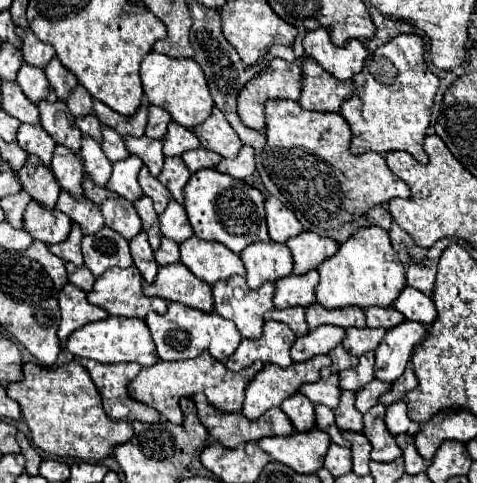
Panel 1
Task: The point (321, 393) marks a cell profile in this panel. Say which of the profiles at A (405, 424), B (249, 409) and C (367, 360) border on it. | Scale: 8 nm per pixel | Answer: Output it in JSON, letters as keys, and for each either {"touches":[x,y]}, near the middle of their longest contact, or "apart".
{"A":"apart","B":{"touches":[308,382]},"C":{"touches":[338,383]}}

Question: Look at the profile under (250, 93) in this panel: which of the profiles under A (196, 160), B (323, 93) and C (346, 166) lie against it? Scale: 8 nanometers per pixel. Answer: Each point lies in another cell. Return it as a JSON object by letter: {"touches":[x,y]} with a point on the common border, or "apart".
{"A":"apart","B":{"touches":[301,80]},"C":{"touches":[273,99]}}

